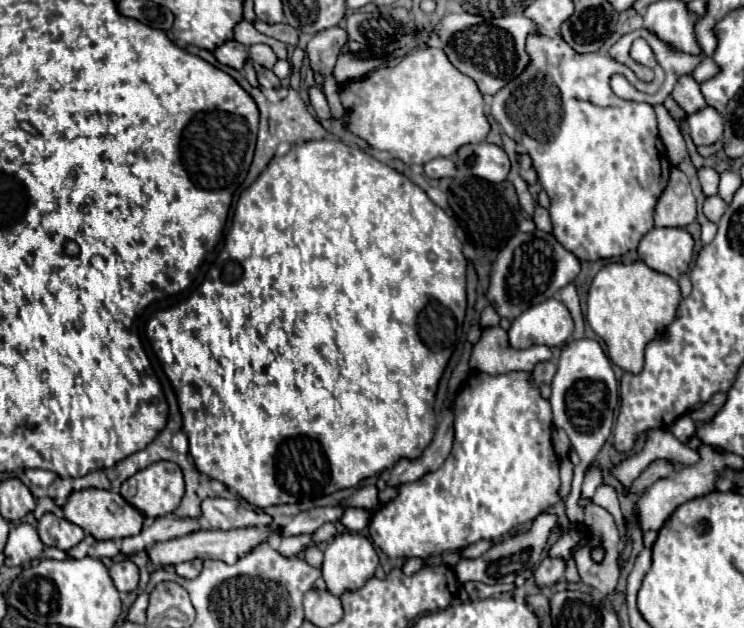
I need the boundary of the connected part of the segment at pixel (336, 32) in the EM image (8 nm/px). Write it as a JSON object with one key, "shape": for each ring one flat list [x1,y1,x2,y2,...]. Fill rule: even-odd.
{"shape":[[331,27,317,33,309,41,305,50,311,61,311,69,323,77,323,87,325,87,325,95,331,107,331,115,333,119,339,119,339,121,345,119,345,109,341,105,341,97,337,95,339,83,333,79,333,67,345,43,347,43,347,33,341,27]]}

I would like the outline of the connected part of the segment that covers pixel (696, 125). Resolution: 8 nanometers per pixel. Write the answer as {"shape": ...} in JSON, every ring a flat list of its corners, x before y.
{"shape":[[705,107,703,111,687,117,687,127,695,145,713,145,721,139,723,117,713,107]]}

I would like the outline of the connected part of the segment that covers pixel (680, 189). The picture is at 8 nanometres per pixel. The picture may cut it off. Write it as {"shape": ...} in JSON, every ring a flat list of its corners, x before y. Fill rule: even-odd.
{"shape":[[677,167,671,169,671,179,655,207,655,227,691,225,697,217,695,197,685,173]]}

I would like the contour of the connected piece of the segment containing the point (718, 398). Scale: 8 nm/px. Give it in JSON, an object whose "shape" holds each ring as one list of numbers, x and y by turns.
{"shape":[[717,393,709,403,705,403,701,409,697,409,697,411,693,411,691,413,691,417,699,423,699,421,709,421,709,419,713,419,713,415,717,415,717,411,721,411,721,407,725,405,725,399,727,399,727,395,725,393]]}

